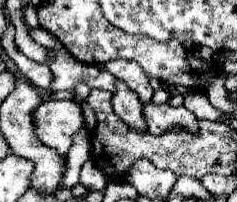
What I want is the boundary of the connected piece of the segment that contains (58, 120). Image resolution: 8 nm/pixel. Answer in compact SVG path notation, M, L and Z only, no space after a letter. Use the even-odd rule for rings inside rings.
M49 100L43 102L35 112L35 134L39 140L55 148L63 158L71 148L71 138L83 128L81 106L73 100Z

